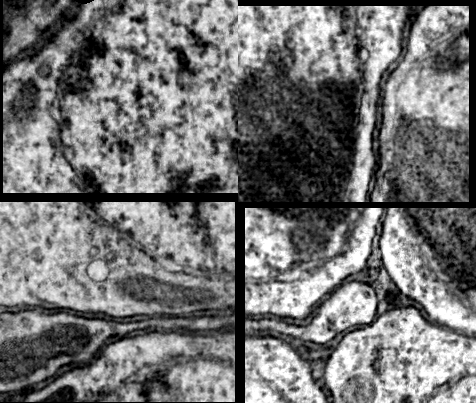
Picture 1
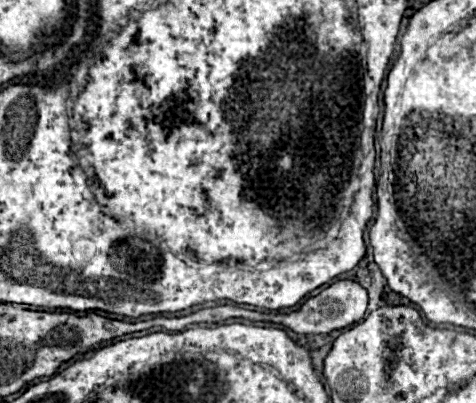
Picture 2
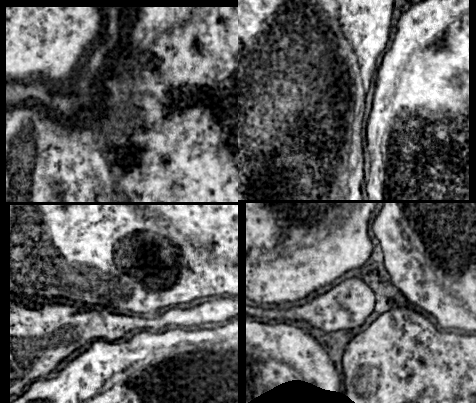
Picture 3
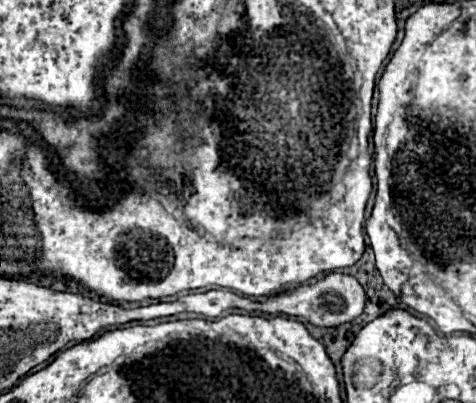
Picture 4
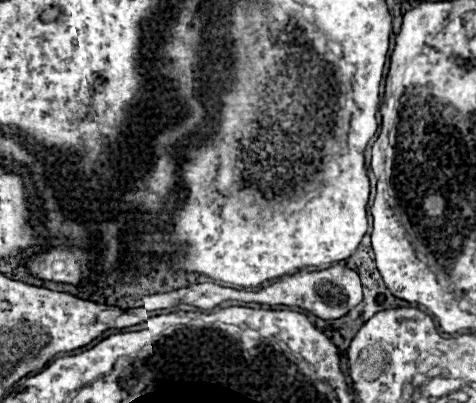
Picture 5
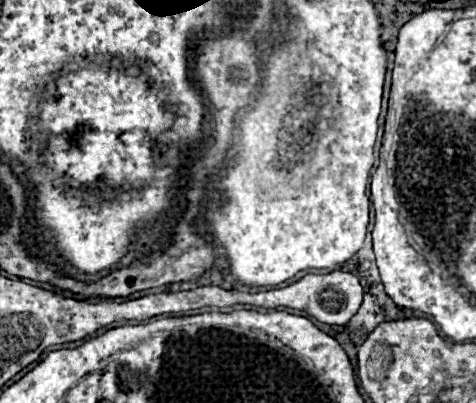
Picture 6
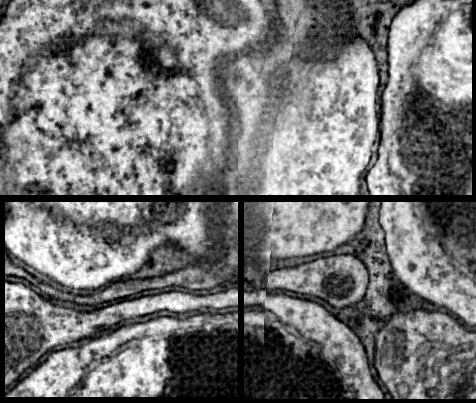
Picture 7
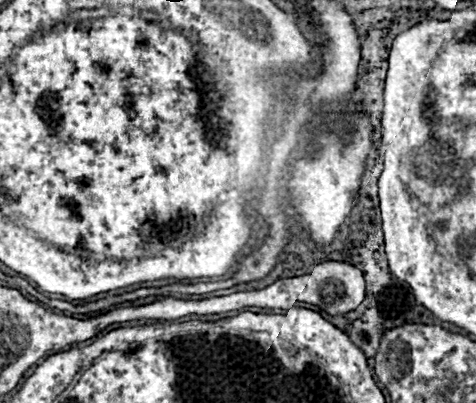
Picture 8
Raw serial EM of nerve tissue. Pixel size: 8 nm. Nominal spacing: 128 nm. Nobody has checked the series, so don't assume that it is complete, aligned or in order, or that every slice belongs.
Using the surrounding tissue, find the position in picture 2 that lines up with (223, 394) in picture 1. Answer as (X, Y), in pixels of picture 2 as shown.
(226, 395)

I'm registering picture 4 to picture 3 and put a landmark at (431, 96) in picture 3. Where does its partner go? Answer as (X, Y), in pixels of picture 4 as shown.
(438, 98)

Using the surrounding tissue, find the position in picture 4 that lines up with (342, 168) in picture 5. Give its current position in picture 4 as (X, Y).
(343, 173)

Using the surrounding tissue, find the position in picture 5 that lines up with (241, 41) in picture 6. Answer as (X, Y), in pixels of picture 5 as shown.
(240, 36)

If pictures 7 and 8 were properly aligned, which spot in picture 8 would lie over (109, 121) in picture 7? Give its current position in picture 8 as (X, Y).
(108, 124)

